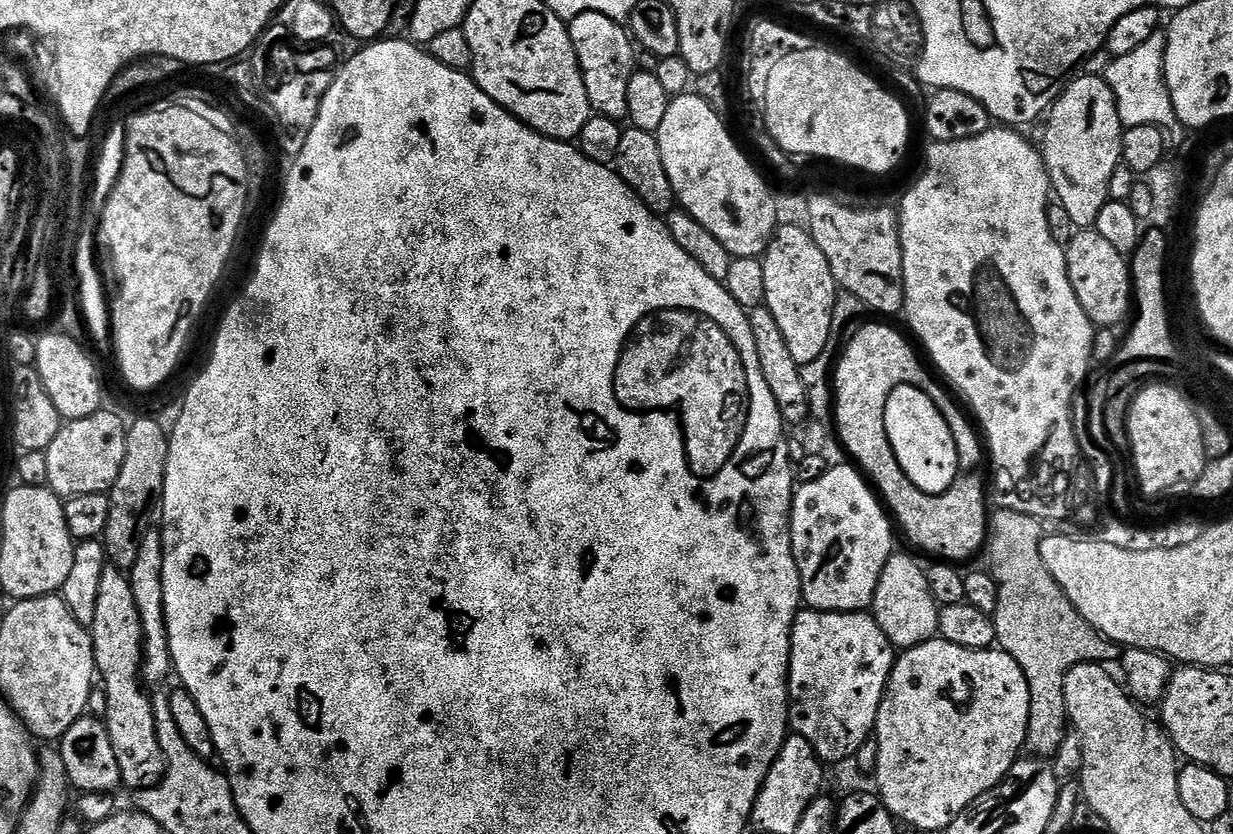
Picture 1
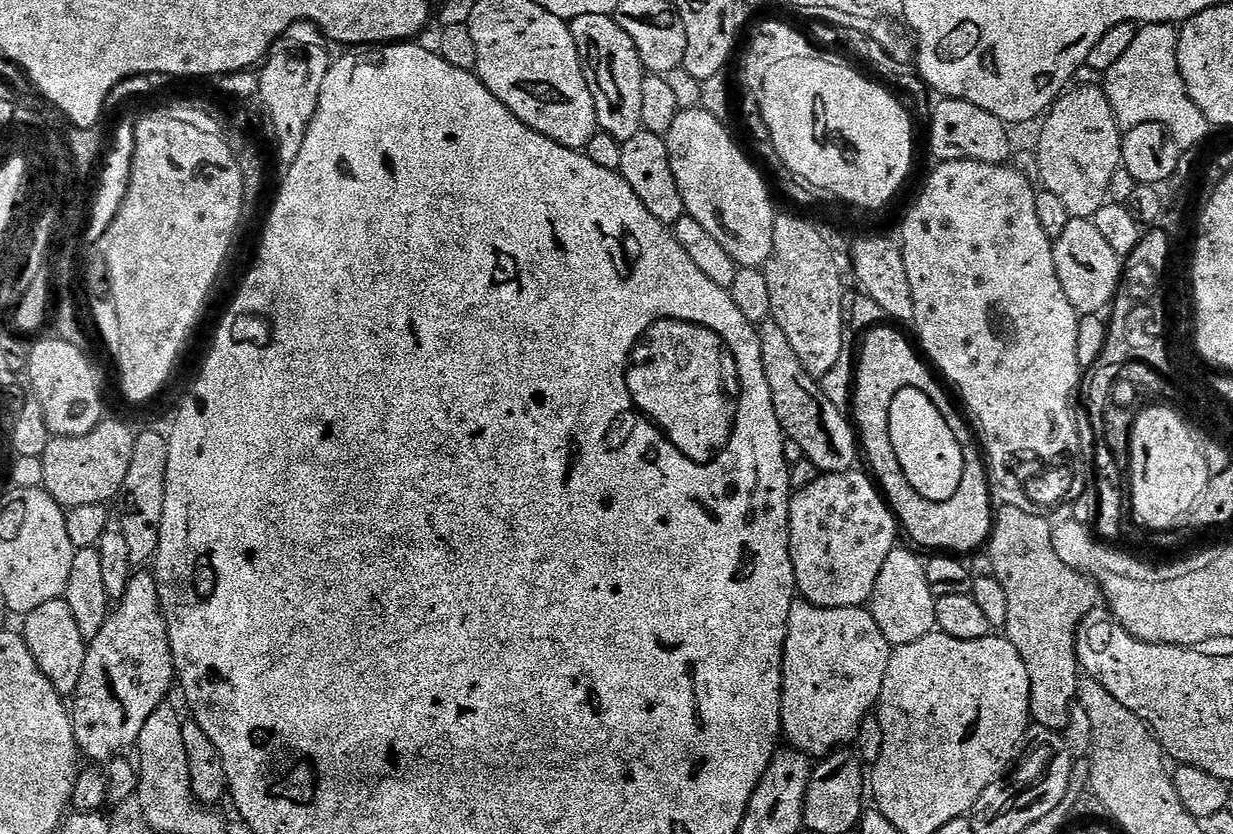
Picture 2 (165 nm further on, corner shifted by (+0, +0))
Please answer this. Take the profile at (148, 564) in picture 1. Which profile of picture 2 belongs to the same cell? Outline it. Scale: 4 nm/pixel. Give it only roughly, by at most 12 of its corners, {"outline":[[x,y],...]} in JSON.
{"outline":[[133,571],[88,644],[76,746],[140,742],[176,663],[155,575]]}

